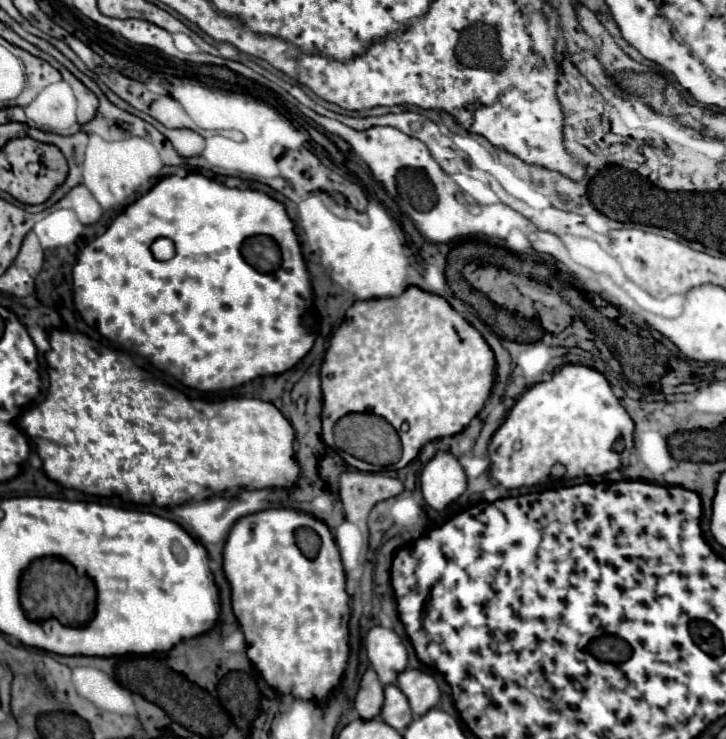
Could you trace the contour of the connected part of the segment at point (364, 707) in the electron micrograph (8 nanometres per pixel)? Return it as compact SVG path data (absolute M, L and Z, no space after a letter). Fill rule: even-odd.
M368 668L362 676L354 706L364 720L372 720L374 716L378 716L384 706L384 686L380 684L378 674L372 668Z

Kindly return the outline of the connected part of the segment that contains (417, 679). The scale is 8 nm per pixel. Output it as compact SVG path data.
M408 668L402 672L402 676L398 676L398 688L406 694L412 712L418 716L426 714L430 708L436 708L440 702L440 688L436 680L422 670Z

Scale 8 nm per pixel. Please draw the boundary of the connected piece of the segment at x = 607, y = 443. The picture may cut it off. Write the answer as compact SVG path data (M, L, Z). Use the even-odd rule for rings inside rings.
M566 364L560 372L552 376L552 380L528 388L516 400L516 404L508 412L506 422L496 430L490 440L490 476L497 484L512 491L522 486L551 483L554 464L562 464L566 468L564 478L568 480L606 474L620 468L620 454L614 452L614 444L618 440L624 440L625 447L632 447L633 433L634 422L620 406L620 400L614 396L608 380L598 370L592 370L588 366Z

